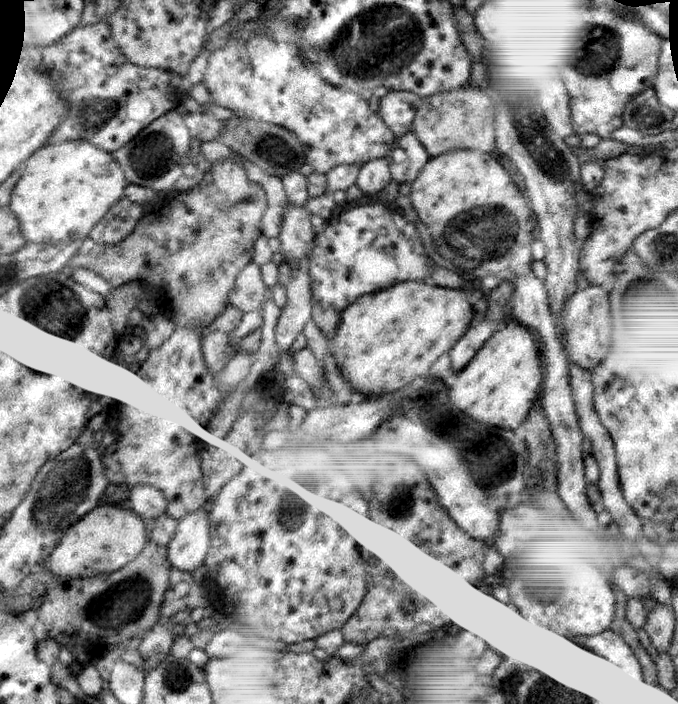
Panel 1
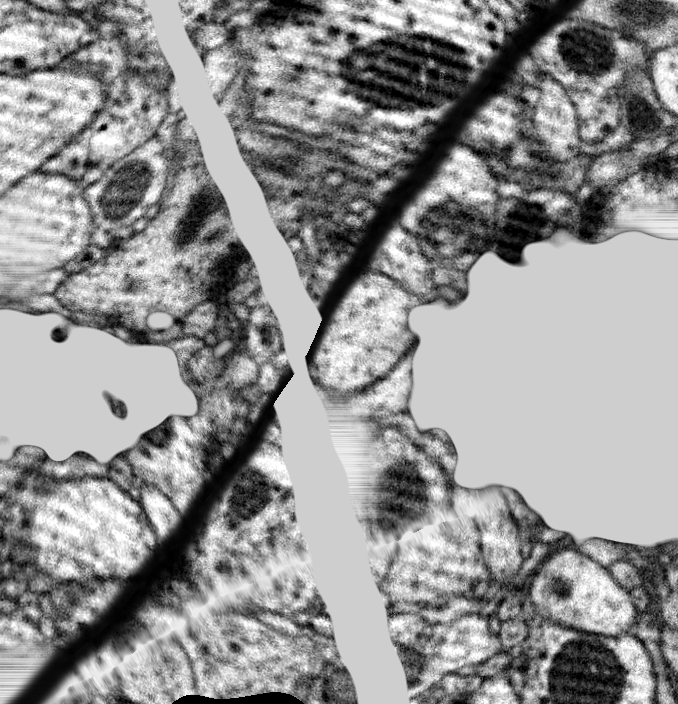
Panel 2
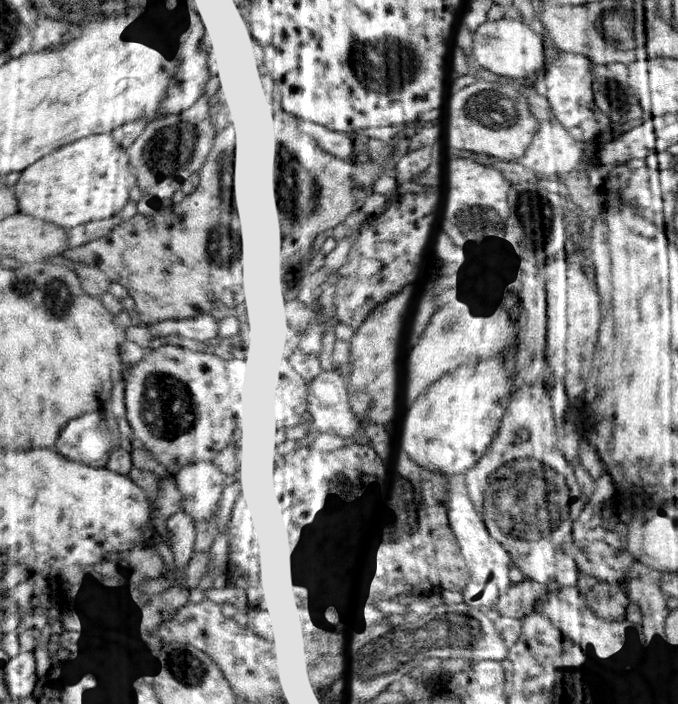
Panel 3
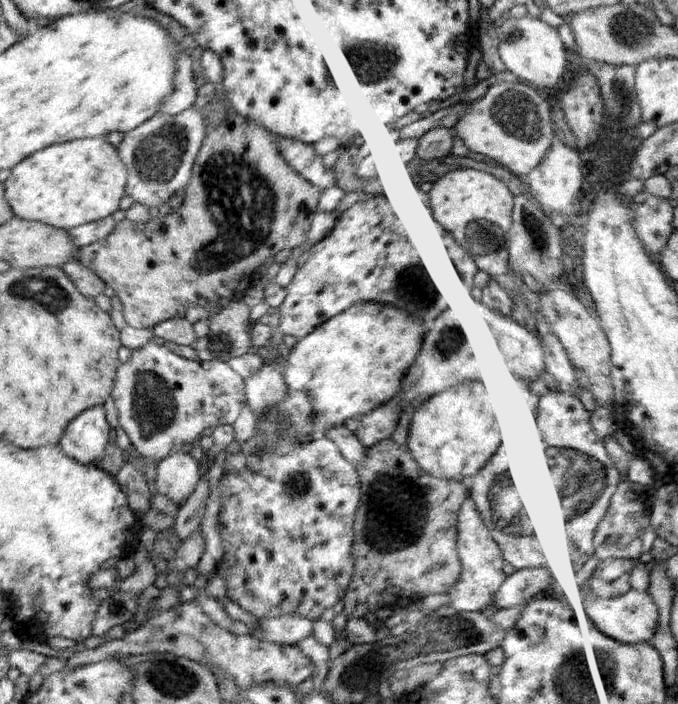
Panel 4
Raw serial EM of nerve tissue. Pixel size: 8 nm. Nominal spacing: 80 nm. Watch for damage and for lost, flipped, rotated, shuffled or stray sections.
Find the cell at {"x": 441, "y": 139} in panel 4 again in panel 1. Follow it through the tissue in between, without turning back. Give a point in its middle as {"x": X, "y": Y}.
{"x": 407, "y": 157}

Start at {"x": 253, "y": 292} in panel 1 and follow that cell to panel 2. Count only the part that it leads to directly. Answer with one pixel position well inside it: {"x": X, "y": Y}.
{"x": 203, "y": 320}

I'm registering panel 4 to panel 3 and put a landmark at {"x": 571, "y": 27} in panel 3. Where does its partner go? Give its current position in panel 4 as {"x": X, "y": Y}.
{"x": 585, "y": 29}

